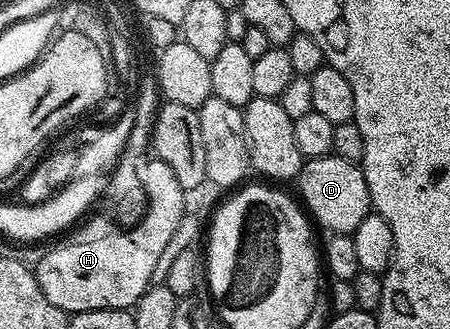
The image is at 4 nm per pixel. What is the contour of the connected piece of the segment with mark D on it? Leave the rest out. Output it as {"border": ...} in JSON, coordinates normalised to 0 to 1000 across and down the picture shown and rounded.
{"border":[[[709,474],[696,486],[678,483],[667,508],[662,562],[667,559],[667,596],[682,653],[704,684],[713,681],[729,711],[780,711],[829,641],[822,578],[813,565],[809,514],[800,498],[769,492],[769,480],[749,474]]]}

